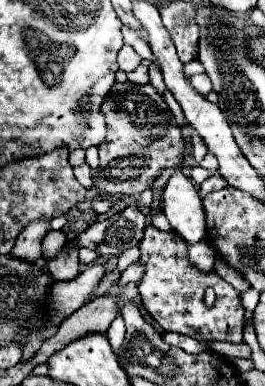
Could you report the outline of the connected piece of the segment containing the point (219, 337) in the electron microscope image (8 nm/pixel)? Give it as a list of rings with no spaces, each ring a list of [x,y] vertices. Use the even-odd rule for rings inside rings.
[[[153,225],[145,227],[145,237],[141,241],[141,259],[145,263],[145,275],[139,283],[139,293],[143,299],[145,309],[151,313],[151,317],[163,327],[163,331],[173,331],[181,335],[189,335],[197,341],[227,341],[227,343],[241,343],[243,341],[243,325],[245,325],[245,309],[239,301],[237,291],[227,291],[227,281],[221,279],[217,273],[203,273],[195,269],[187,261],[187,249],[189,245],[177,235],[177,233],[163,233],[155,229]],[[211,287],[215,291],[215,303],[211,307],[205,305],[205,289]]]

